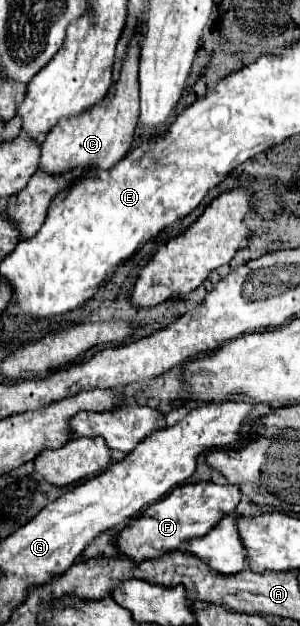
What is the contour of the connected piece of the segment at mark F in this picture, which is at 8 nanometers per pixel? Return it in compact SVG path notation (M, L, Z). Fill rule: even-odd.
M199 481L191 485L181 485L173 489L167 497L153 503L139 517L131 519L131 523L119 535L119 547L131 561L147 561L159 559L175 549L179 549L185 541L207 535L221 517L235 511L241 501L241 489L235 485L215 485L211 481Z

